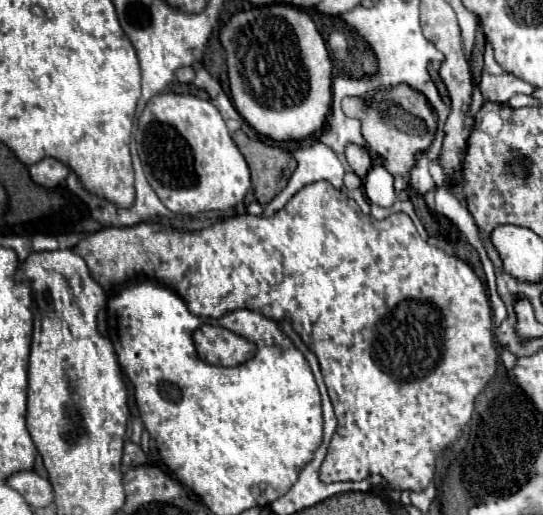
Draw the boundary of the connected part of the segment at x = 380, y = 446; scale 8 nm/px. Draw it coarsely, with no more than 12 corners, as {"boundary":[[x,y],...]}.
{"boundary":[[407,213],[79,235],[111,293],[261,311],[321,363],[323,481],[423,491],[495,375],[491,307]]}

